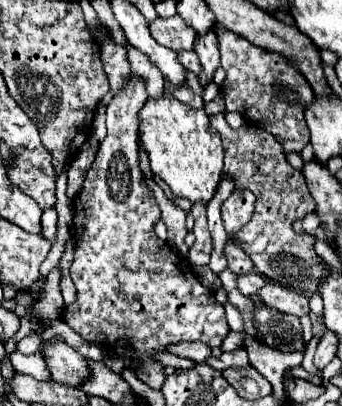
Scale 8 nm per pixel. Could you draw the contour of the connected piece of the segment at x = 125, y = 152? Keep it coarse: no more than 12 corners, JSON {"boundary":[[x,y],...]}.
{"boundary":[[130,72],[72,200],[78,300],[64,322],[102,348],[214,348],[224,308],[154,234],[138,154],[148,92]]}

